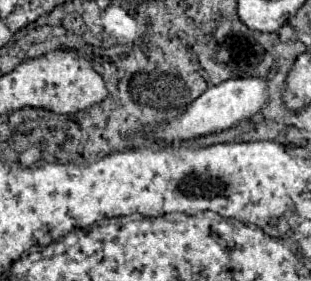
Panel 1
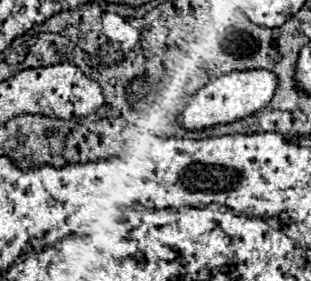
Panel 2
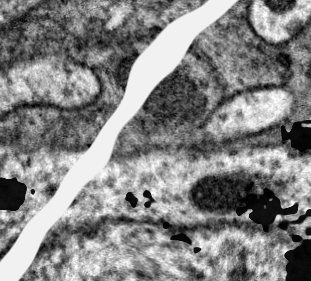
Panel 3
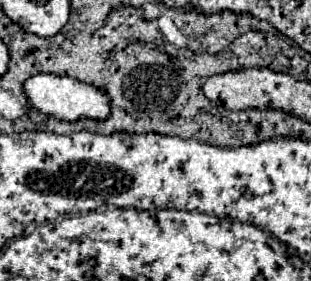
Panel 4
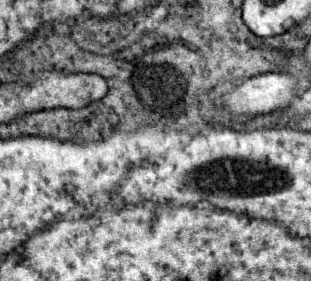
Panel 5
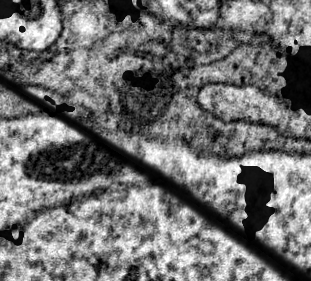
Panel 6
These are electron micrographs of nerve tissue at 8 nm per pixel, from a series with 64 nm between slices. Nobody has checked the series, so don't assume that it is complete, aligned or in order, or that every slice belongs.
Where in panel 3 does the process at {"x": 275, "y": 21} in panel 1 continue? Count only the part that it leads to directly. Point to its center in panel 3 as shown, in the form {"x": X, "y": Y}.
{"x": 286, "y": 5}

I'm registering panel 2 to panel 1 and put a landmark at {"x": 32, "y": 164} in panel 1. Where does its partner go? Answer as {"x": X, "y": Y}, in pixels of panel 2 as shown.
{"x": 28, "y": 171}

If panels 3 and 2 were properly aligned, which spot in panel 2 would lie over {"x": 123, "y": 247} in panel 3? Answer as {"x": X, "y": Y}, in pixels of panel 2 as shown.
{"x": 118, "y": 234}

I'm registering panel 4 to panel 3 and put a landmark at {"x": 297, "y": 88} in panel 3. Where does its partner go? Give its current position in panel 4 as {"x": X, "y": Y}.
{"x": 28, "y": 76}

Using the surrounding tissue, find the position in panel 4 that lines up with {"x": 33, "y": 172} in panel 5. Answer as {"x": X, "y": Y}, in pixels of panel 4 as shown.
{"x": 277, "y": 172}

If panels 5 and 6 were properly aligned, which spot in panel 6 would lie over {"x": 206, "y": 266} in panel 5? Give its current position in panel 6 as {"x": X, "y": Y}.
{"x": 111, "y": 254}

